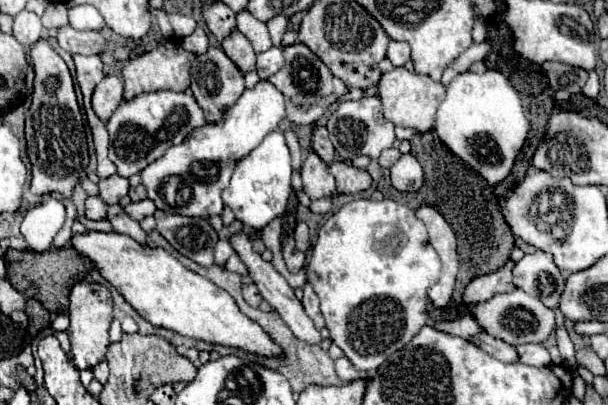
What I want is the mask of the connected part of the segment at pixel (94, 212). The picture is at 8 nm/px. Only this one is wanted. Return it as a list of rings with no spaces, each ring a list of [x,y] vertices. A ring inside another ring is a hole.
[[[88,198],[88,202],[90,202],[90,200],[94,200],[94,202],[92,202],[92,206],[88,204],[86,216],[92,218],[92,220],[102,220],[102,218],[106,218],[106,204],[104,204],[100,198]]]

